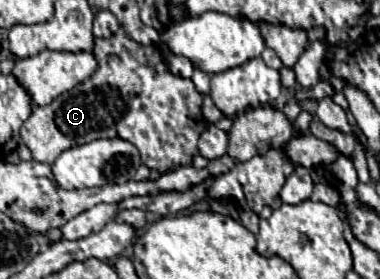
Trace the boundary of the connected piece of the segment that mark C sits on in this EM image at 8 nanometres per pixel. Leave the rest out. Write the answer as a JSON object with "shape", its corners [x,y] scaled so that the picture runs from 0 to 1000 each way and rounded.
{"shape":[[[313,100],[308,122],[297,122],[287,143],[250,136],[245,172],[261,244],[255,258],[229,280],[224,294],[203,301],[192,323],[150,344],[124,380],[97,380],[82,416],[55,452],[55,502],[82,538],[87,573],[139,588],[150,559],[166,538],[182,538],[208,516],[245,509],[255,495],[324,495],[339,502],[361,538],[371,545],[371,573],[382,595],[418,609],[424,624],[497,595],[508,559],[518,559],[518,502],[529,473],[539,466],[545,437],[529,409],[529,337],[513,323],[503,287],[487,287],[476,272],[455,272],[434,229],[434,208],[413,165],[371,165],[355,143],[345,143],[324,100]]]}

